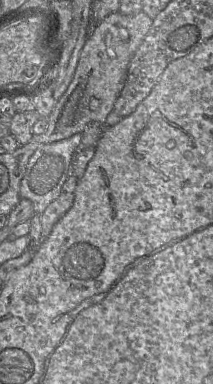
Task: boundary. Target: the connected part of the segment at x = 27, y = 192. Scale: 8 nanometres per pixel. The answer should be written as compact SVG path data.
M77 133L69 138L41 144L34 151L24 166L20 178L19 195L33 203L35 214L42 214L46 207L58 197L68 176L73 175L71 170L72 156L81 142L82 134Z

